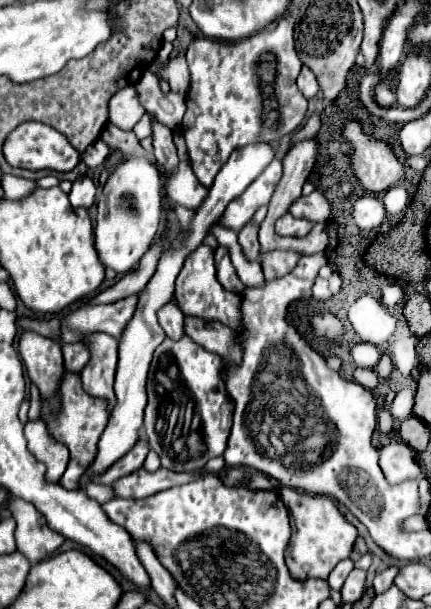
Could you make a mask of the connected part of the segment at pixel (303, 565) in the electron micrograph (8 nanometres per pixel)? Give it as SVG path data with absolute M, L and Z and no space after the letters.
M282 488L280 499L288 508L290 516L294 518L294 538L290 538L286 548L286 566L296 580L308 580L308 578L320 578L326 580L332 572L334 564L348 558L354 546L354 540L358 536L356 528L344 518L344 514L338 510L338 506L332 502L332 498L316 496L298 492L292 488Z

